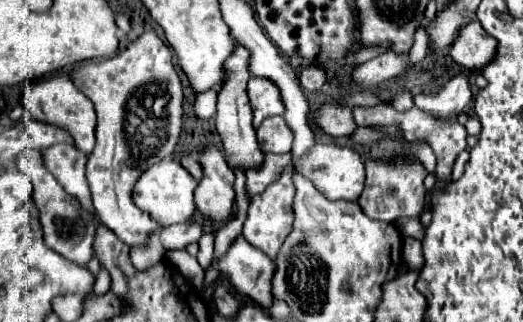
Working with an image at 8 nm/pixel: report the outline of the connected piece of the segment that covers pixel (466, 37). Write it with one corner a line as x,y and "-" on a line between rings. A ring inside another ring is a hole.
474,19
462,31
458,31
454,43
448,49
448,55
466,69
480,69
492,61
496,53
496,41
482,29

